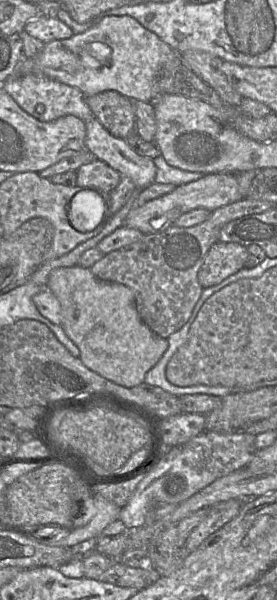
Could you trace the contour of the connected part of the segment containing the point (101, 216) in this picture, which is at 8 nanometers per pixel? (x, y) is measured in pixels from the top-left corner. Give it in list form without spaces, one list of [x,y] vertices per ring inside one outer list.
[[[82,189],[68,205],[68,220],[79,232],[88,232],[105,223],[105,203],[99,192]]]

